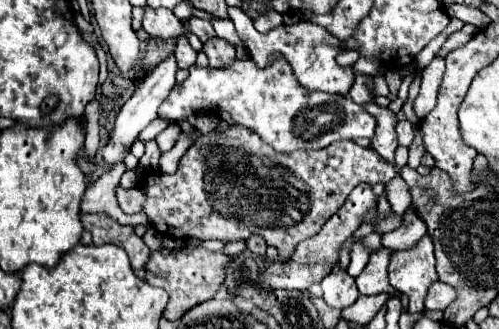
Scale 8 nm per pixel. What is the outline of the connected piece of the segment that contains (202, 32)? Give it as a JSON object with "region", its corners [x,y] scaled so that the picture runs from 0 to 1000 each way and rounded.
{"region":[[[381,52],[381,58],[377,58],[377,88],[381,88],[385,100],[393,100],[405,131],[433,106],[429,88],[425,88],[425,70],[413,64],[413,58],[397,58],[397,52]]]}

